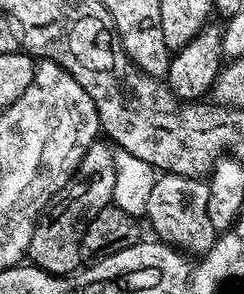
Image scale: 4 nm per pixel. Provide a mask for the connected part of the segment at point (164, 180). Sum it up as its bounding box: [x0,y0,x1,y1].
[145,171,215,253]

